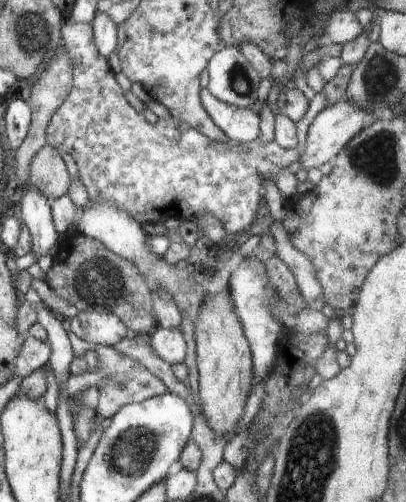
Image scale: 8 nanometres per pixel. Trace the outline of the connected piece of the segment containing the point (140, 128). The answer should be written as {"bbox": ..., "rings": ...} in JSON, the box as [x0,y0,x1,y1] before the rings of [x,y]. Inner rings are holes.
{"bbox":[47,18,329,238],"rings":[[[64,18],[61,36],[72,58],[73,86],[50,118],[47,143],[72,155],[90,200],[114,202],[142,226],[171,218],[196,221],[204,214],[212,214],[222,222],[226,233],[242,233],[244,238],[259,212],[263,183],[274,182],[279,171],[299,161],[310,124],[329,106],[324,90],[309,101],[304,117],[296,123],[298,145],[294,150],[282,149],[276,140],[263,143],[256,139],[249,144],[236,140],[213,142],[172,116],[153,124],[134,110],[124,98],[108,60],[99,54],[91,22]]]}

